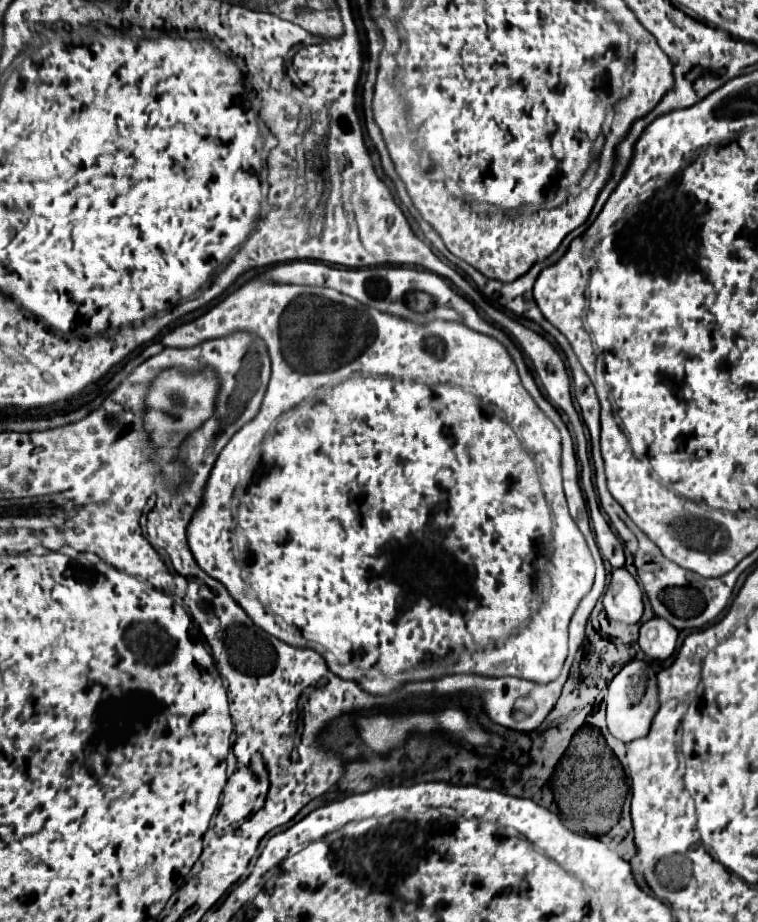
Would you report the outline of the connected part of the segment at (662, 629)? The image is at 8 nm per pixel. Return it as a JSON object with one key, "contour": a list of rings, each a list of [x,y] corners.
{"contour":[[[653,616],[639,628],[639,646],[647,656],[665,660],[677,646],[677,630],[665,618]]]}

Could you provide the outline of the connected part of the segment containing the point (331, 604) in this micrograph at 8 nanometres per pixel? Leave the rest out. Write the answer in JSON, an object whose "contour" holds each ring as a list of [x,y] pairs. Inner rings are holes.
{"contour":[[[249,280],[247,284],[243,284],[239,290],[235,290],[233,294],[229,294],[227,298],[223,298],[219,304],[215,304],[207,314],[203,314],[201,318],[187,322],[187,324],[179,324],[177,328],[173,328],[169,334],[163,336],[163,344],[171,346],[171,348],[191,348],[197,344],[203,344],[207,340],[213,338],[221,338],[221,336],[229,336],[233,332],[249,332],[255,334],[259,338],[263,338],[263,342],[267,344],[269,350],[269,358],[271,358],[271,380],[261,404],[259,414],[247,422],[231,440],[229,444],[223,448],[223,452],[219,454],[209,480],[205,484],[203,490],[203,498],[201,504],[197,506],[189,526],[187,526],[187,544],[189,550],[195,558],[195,562],[199,564],[199,568],[209,574],[211,578],[219,580],[227,592],[231,594],[231,598],[247,612],[247,616],[265,632],[269,632],[275,638],[281,638],[283,642],[297,646],[297,648],[311,648],[317,654],[323,654],[323,658],[327,660],[327,666],[331,672],[335,672],[337,676],[341,676],[343,680],[353,680],[357,682],[365,692],[371,694],[391,694],[393,690],[401,688],[407,682],[425,682],[425,680],[437,680],[441,676],[449,676],[449,674],[479,674],[479,676],[487,676],[487,678],[501,678],[501,676],[515,676],[515,678],[523,678],[529,682],[539,682],[545,684],[549,680],[559,678],[563,662],[567,658],[567,626],[569,620],[577,608],[577,604],[581,602],[581,598],[591,590],[595,578],[595,562],[591,550],[585,544],[585,538],[581,534],[581,530],[575,526],[575,520],[569,512],[569,502],[565,496],[565,488],[563,488],[563,436],[561,432],[555,428],[555,424],[543,414],[543,410],[539,410],[539,406],[535,406],[535,400],[527,394],[527,390],[523,390],[521,378],[517,374],[517,366],[515,362],[511,362],[511,356],[507,354],[507,348],[485,334],[479,334],[459,322],[447,322],[447,320],[431,320],[425,324],[415,324],[415,322],[407,322],[405,318],[393,316],[393,314],[383,314],[381,310],[375,310],[371,306],[361,306],[355,298],[351,296],[343,296],[337,290],[331,288],[311,288],[311,286],[295,286],[295,284],[271,284],[271,282],[261,282],[261,280]],[[359,314],[369,314],[365,320],[365,326],[359,320]],[[457,450],[463,450],[461,460],[457,458]],[[391,548],[427,548],[427,550],[391,550]],[[253,594],[259,600],[259,604],[253,604]]]}

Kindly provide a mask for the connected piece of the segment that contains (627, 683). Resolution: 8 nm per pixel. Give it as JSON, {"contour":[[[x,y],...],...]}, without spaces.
{"contour":[[[645,660],[627,662],[621,672],[611,680],[607,692],[607,726],[609,732],[621,742],[631,742],[643,738],[649,732],[653,714],[659,710],[659,692],[657,678],[653,668]]]}

